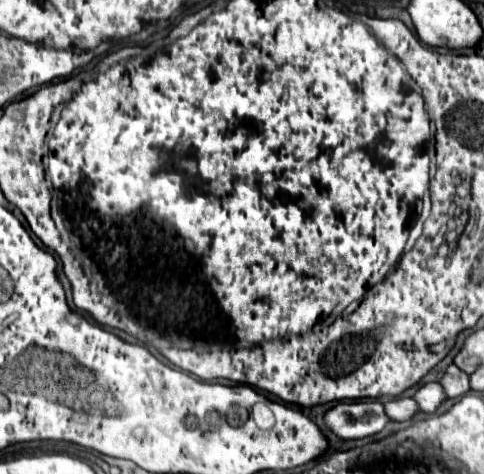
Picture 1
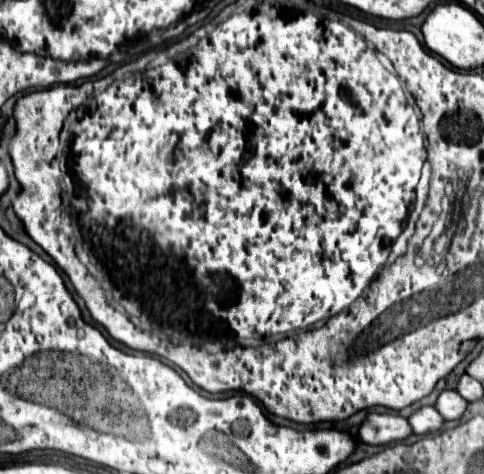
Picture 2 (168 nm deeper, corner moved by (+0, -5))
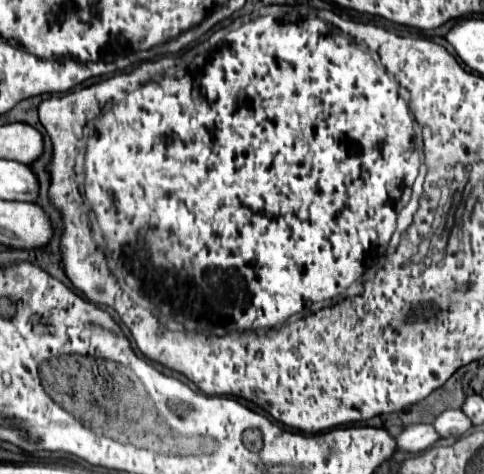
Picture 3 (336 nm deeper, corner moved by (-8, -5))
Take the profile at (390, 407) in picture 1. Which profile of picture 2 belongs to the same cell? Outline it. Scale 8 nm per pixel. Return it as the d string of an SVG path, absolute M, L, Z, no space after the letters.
M420 407L416 413L412 413L408 417L414 433L418 435L428 435L428 433L436 433L444 427L444 417L434 409L434 407Z

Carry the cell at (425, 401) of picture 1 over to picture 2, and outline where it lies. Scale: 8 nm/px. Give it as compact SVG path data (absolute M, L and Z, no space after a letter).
M442 391L436 405L434 405L442 415L444 419L460 419L468 407L468 401L462 399L456 391Z

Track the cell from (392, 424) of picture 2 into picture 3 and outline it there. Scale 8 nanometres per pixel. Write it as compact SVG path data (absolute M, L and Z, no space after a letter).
M416 423L416 425L408 425L402 429L400 435L396 435L396 445L400 451L424 451L430 445L434 445L434 441L440 439L438 433L434 431L432 425L424 425L424 423Z

